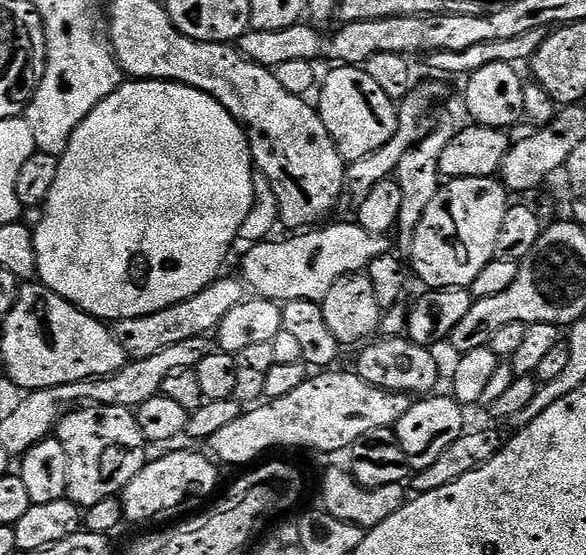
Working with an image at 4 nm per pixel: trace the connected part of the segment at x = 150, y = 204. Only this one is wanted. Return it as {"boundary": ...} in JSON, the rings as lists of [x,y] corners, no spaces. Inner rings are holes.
{"boundary":[[[159,79],[122,82],[117,91],[107,96],[83,120],[79,129],[75,129],[59,160],[55,183],[51,186],[50,195],[46,197],[41,211],[45,212],[42,213],[41,220],[35,223],[33,232],[37,257],[36,278],[71,305],[102,321],[134,319],[159,313],[159,309],[179,305],[179,301],[187,301],[187,297],[195,297],[203,289],[207,289],[207,285],[211,285],[222,274],[221,266],[224,265],[233,242],[238,242],[243,221],[247,221],[247,213],[251,213],[255,164],[245,128],[213,96],[182,83]]]}

